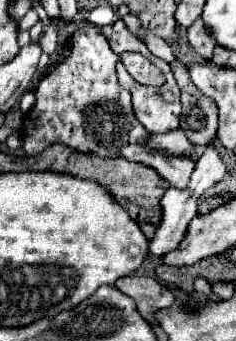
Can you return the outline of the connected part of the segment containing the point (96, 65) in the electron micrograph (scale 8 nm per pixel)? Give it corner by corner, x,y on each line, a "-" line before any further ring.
83,25
69,41
69,57
37,85
37,103
23,117
23,149
27,155
37,155
51,143
63,143
75,151
97,157
123,155
129,161
151,165
163,179
167,179
171,187
183,189
191,179
195,163
191,157
171,157
167,153
149,151
143,147
149,133
133,115
129,91
117,83
115,63
119,57
111,51
107,39
101,37
97,27

